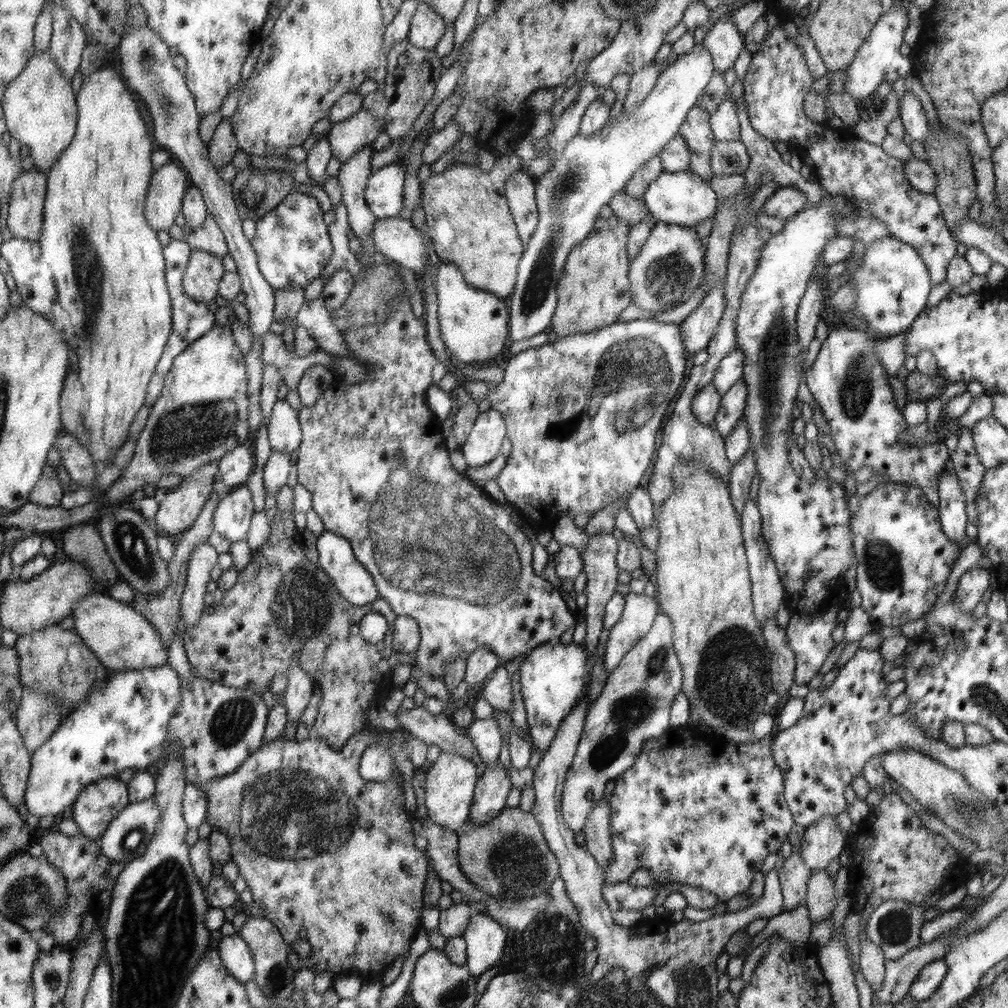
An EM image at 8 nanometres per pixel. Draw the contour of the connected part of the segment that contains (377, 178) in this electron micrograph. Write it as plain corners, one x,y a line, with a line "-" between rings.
389,163
371,174
364,194
378,220
400,217
400,211
405,205
405,184
406,170
402,163

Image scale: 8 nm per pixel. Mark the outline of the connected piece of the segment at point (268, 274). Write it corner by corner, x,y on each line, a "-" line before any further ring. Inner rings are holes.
292,190
274,210
255,221
256,234
251,240
257,255
257,265
274,290
304,287
310,284
326,266
333,254
329,226
323,219
325,212
311,194

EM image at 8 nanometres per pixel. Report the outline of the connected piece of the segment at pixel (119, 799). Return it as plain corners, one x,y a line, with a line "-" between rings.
117,776
88,785
71,806
74,822
86,838
102,837
116,816
131,804
126,782

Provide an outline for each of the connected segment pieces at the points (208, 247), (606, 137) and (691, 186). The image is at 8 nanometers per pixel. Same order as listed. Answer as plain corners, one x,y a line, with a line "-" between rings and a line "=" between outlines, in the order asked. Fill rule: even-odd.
210,214
200,228
192,231
190,235
185,235
185,241
193,248
193,251
207,251
220,259
224,259
228,255
224,233
=
704,45
694,46
692,52
681,55
659,74
658,82
648,96
634,110
632,116
620,114
614,122
604,126
601,131
589,137
578,133
573,136
563,148
562,154
553,162
545,173
536,177
535,197
538,211
538,224
534,234
530,237
527,250
524,250
522,261
518,266
518,283
515,292
506,301
511,302
511,339
523,341
544,333
550,326
558,308
558,282
566,268
567,258
571,250
590,236
602,208
606,206
618,193
624,192
632,175
640,170
653,156
659,155
662,149
680,132
688,114
698,105
704,90
713,80
716,72
714,56
=
663,170
645,190
642,201
654,219
690,228
714,215
718,202
709,181
690,170
684,172

